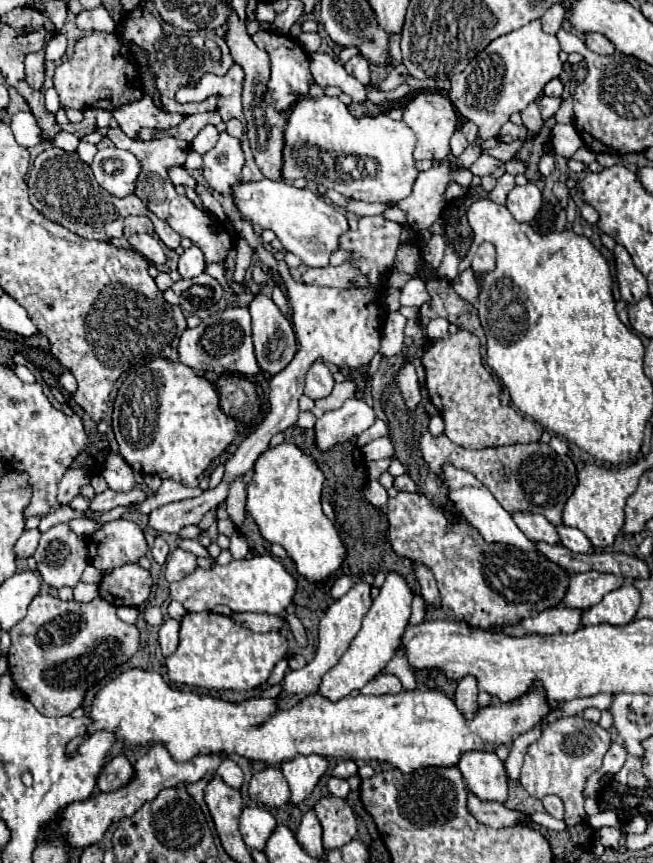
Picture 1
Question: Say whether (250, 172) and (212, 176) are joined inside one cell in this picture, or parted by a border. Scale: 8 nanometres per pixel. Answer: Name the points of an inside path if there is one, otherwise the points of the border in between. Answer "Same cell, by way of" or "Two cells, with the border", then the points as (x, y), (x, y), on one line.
Two cells, with the border (240, 138), (240, 144), (242, 147), (242, 151), (244, 152), (245, 158), (245, 164), (242, 169), (241, 180)

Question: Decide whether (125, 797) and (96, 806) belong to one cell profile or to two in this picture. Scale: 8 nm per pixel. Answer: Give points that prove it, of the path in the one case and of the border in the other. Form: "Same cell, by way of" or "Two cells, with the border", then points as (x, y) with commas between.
Same cell, by way of (111, 802)

